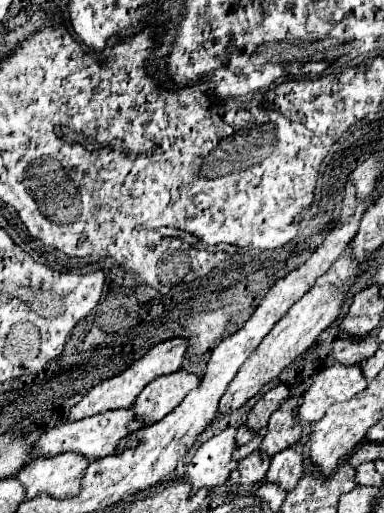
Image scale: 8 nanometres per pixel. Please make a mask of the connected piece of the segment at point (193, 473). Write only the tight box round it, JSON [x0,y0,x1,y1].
[187,427,237,491]

